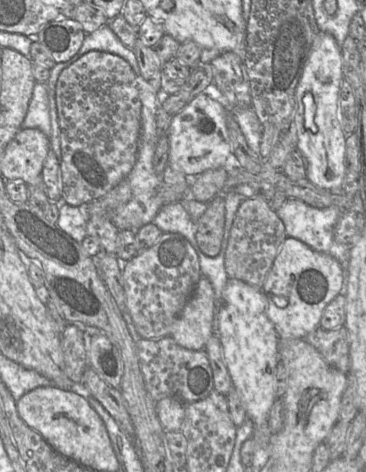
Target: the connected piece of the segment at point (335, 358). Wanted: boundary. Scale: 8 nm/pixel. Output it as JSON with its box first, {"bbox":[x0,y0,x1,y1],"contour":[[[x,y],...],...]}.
{"bbox":[305,325,350,375],"contour":[[[344,325],[332,330],[317,327],[305,337],[305,340],[329,365],[348,375],[350,372],[349,337]]]}

